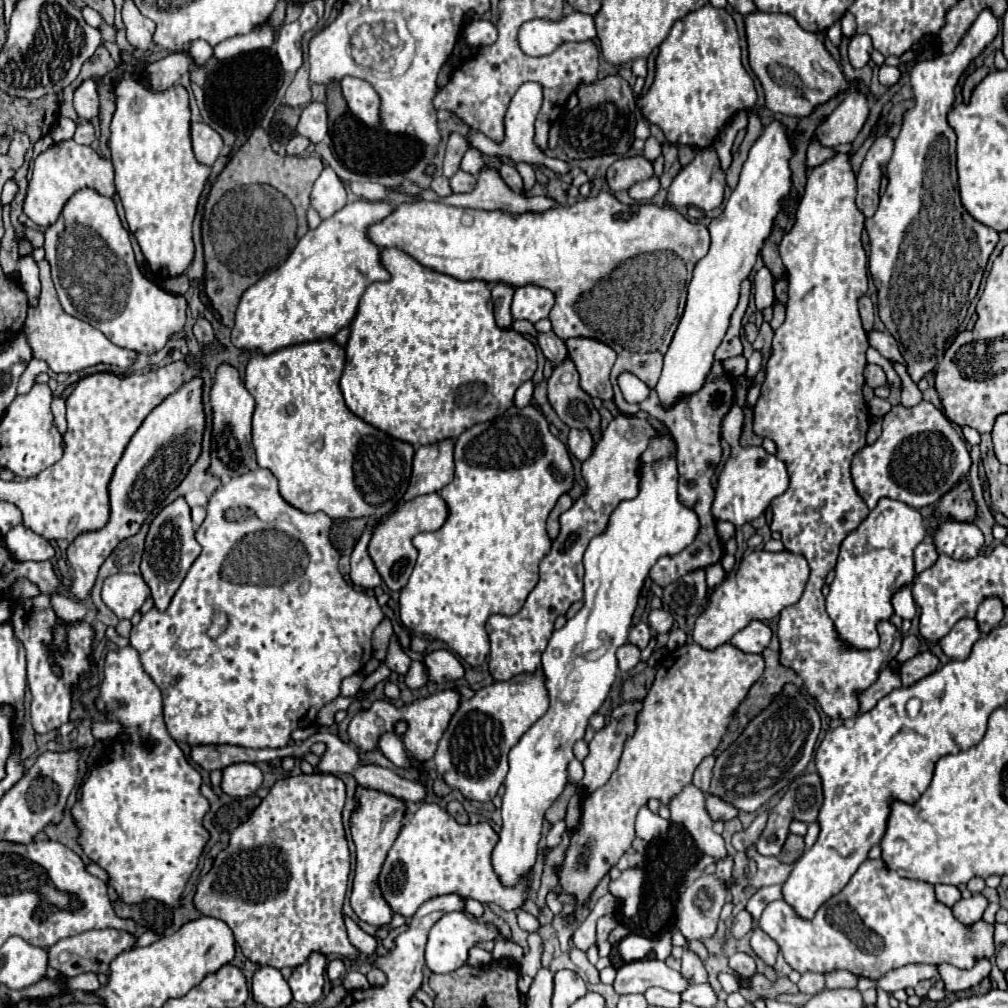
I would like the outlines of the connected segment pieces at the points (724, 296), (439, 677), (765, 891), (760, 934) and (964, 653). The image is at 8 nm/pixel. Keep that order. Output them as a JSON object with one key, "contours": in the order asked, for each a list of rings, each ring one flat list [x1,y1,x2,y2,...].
{"contours":[[[779,122,769,124,749,150,739,184,729,196,725,210,709,224,709,252,695,264,693,280,687,292,687,304,667,348,661,378,655,386,665,410,673,408,683,398,697,394,697,390,701,390,701,386,707,382,709,370,713,368,715,350,719,348,729,328,731,314,739,302,741,282,751,274,761,246,771,234,773,220,781,210,781,200,793,188,789,170,791,156,793,150,789,146,785,128]],[[437,650,425,656,425,668,427,674,433,682,437,684,445,684,445,682,455,682,459,678,463,678,465,668,463,664,447,650]],[[775,884,775,886,765,886,765,888,759,888,747,902,745,910,753,916,753,920,759,920,763,908,773,902,773,900,779,900,781,898,781,886]],[[755,928,753,934,751,934,751,948,755,950,755,954,759,958,763,958,769,966,775,964,777,960,777,952,779,952,779,946,773,938,769,938,761,928]],[[965,618,965,620,957,622,957,626,953,626,953,630,945,638,941,638,939,644,941,644,947,658,965,660,965,658,969,658,971,648,977,640,979,640,977,622]]]}

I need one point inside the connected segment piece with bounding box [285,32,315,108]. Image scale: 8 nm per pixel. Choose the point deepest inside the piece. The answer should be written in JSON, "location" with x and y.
{"location":[299,93]}

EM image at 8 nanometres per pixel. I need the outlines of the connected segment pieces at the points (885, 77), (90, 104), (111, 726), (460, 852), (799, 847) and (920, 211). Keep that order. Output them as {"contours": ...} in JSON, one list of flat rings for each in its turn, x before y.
{"contours":[[[881,66,879,68,879,82,883,86,893,86,895,82,898,82,901,77,901,72,897,67,894,66]],[[93,78,85,80,75,90,75,112,79,118,91,120,99,114,99,98,97,98,97,82]],[[95,720,92,722,92,733,100,742,107,738,114,738,121,730,123,730,123,726,118,722,98,722]],[[421,804,413,818,403,824,393,848,381,866,377,884,385,902,389,902,393,914,401,914,405,918,413,916,425,900,443,894,473,898,481,904,495,902,503,910,519,910,527,900,529,882,527,876,523,876,517,886,509,888,497,878,491,864,491,852,497,844,497,838,499,834,491,828,489,822,459,824,441,806]],[[789,834,789,838,787,838,785,846,783,846,781,854,779,854,779,860,781,860,781,862,785,862,785,864,793,864,793,862,797,862,797,860,801,858,803,850,805,850,805,842,803,842,803,836,795,836,795,834]],[[983,10,951,54,917,62,913,66,911,86,913,86,915,106,905,114,901,134,895,140,893,158,887,166,889,184,885,194,881,196,881,204,875,216,865,220,865,230,869,232,871,240,869,272,877,286,879,318,889,330,889,334,897,340,901,356,905,360,907,374,911,376,913,382,919,382,931,370,935,370,939,358,955,340,959,326,965,320,967,308,979,290,987,258,999,240,999,234,993,228,983,226,975,218,967,216,961,204,957,170,955,170,955,132,947,122,947,114,955,104,955,86,961,74,993,42,997,30,999,30,997,18,989,10]]]}

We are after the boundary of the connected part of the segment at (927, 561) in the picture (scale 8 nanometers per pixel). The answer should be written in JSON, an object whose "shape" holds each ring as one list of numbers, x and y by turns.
{"shape":[[929,538,923,540,923,542,915,548,915,572,919,574,919,572,923,572,925,568,933,566,937,558,939,558,939,552,937,552,937,548,933,546,933,542,931,542]]}

